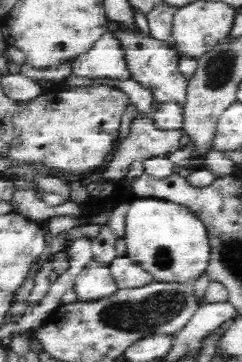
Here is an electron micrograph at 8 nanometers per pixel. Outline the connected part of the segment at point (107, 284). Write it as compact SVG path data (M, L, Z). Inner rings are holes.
M91 260L75 278L74 289L77 301L91 302L113 295L117 292L118 286L111 274L110 265Z

